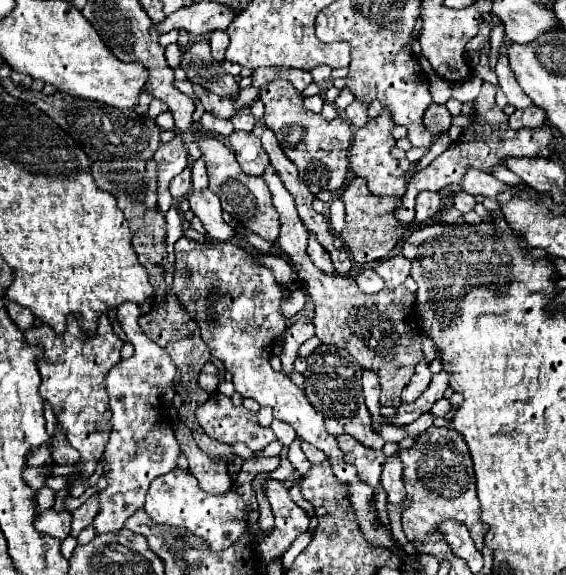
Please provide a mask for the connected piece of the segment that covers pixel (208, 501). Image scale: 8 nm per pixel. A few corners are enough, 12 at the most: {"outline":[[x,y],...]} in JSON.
{"outline":[[180,468],[152,480],[144,510],[212,550],[248,528],[234,488],[206,494]]}

